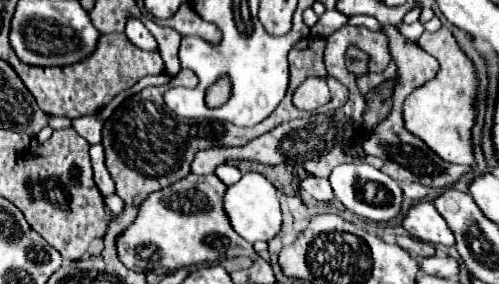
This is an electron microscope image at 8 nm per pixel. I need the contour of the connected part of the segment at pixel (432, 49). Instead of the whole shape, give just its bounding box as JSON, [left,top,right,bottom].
[404,27,476,165]

